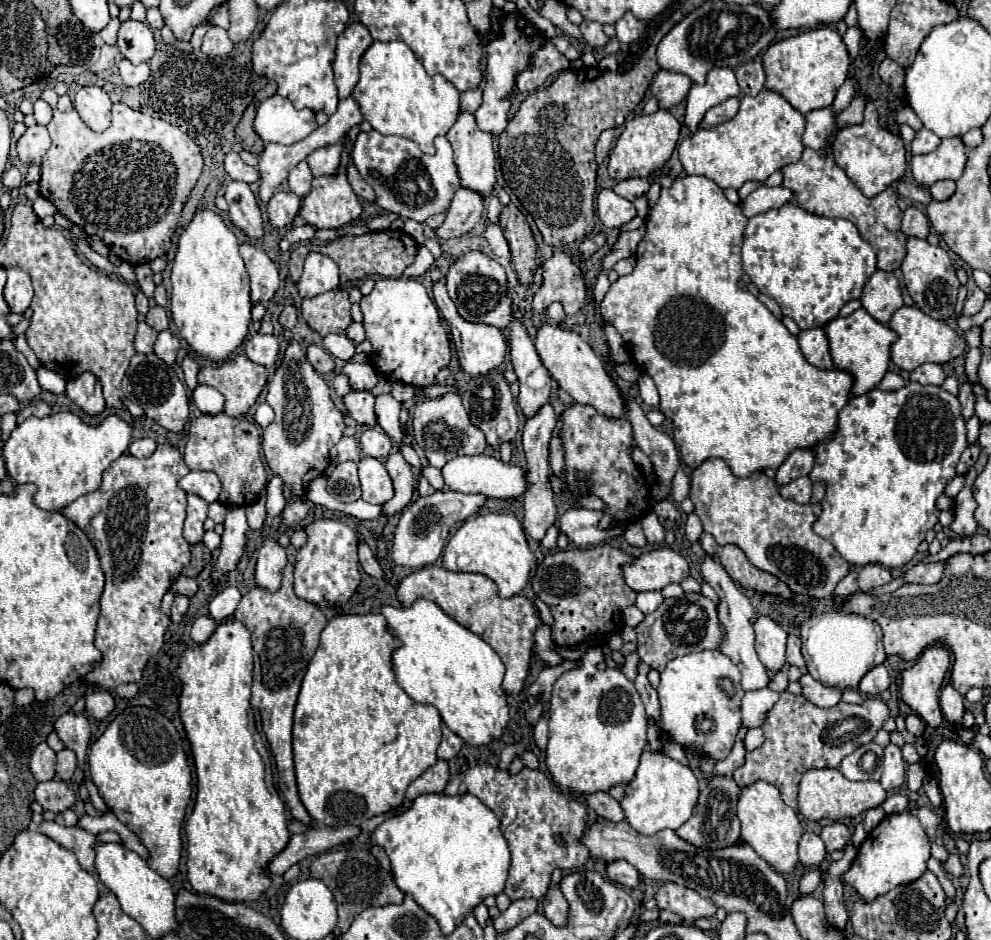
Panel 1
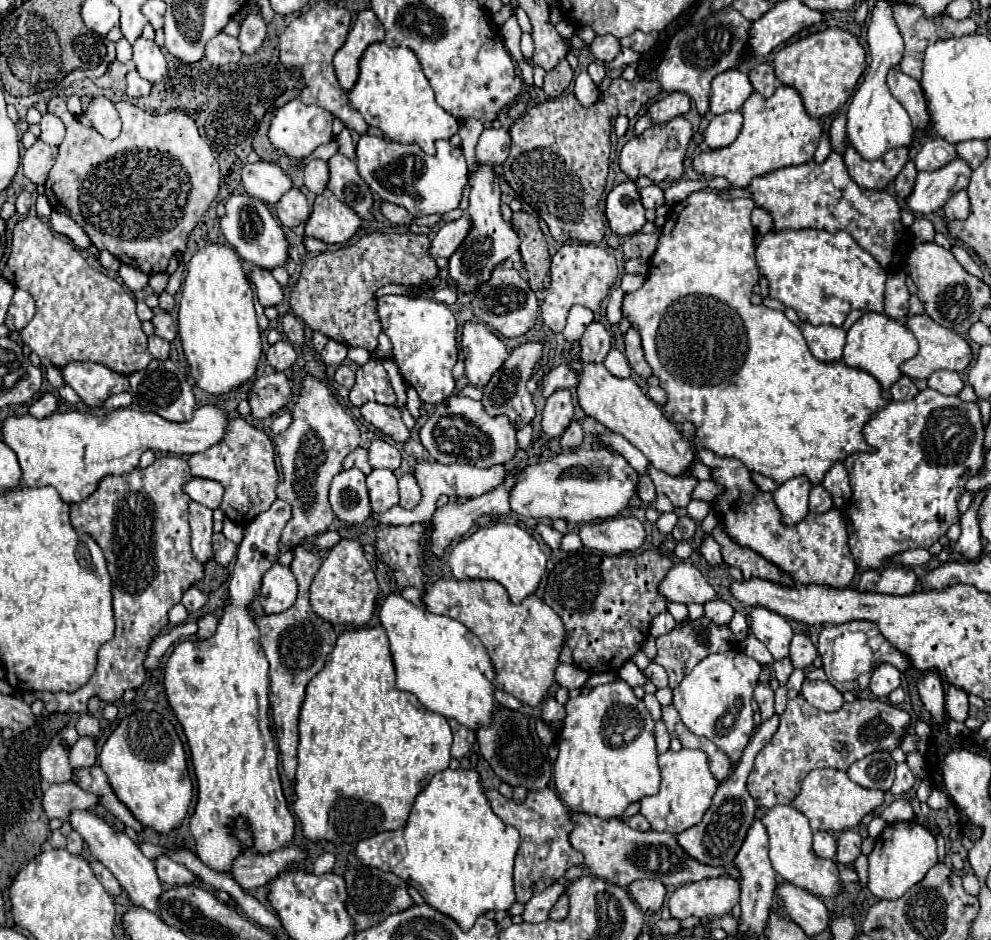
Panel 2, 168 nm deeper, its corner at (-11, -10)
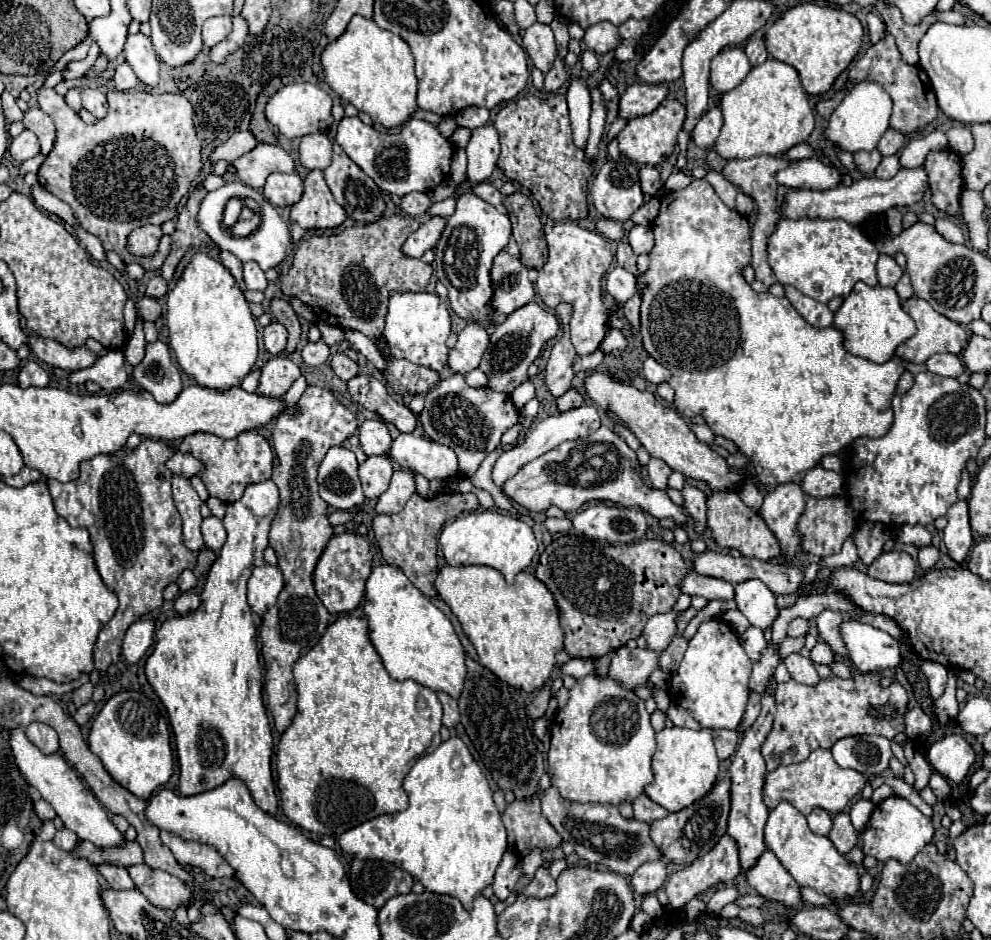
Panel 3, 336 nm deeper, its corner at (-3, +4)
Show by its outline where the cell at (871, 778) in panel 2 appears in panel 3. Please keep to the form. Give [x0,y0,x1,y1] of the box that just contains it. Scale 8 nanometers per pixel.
[832,736,892,776]

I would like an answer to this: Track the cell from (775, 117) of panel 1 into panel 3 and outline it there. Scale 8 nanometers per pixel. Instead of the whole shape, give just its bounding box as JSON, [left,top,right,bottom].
[714,58,814,160]

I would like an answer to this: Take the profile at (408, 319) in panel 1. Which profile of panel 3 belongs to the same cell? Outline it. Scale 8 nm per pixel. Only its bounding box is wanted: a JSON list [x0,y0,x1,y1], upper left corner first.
[384,292,450,372]

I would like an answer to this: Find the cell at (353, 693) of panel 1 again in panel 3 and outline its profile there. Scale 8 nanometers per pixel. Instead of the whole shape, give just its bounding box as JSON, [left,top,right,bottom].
[278,616,442,838]

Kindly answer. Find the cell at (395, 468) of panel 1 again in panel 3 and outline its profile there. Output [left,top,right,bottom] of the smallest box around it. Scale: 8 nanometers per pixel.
[376,470,416,514]

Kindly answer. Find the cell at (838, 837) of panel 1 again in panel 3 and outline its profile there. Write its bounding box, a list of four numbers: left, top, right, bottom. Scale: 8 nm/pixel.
[828,812,858,854]

